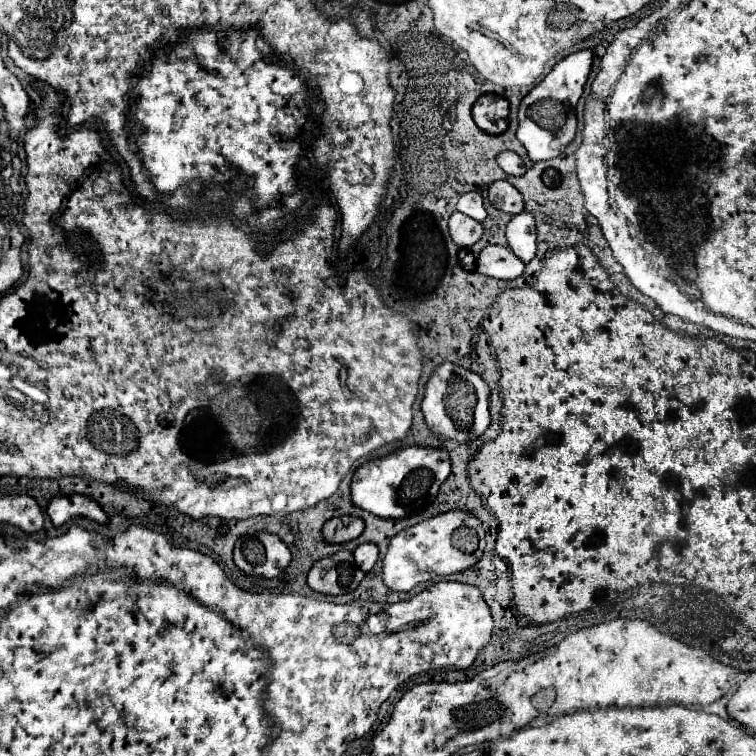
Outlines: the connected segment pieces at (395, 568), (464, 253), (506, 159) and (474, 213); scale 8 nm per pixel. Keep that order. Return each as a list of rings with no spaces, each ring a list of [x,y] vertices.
[[[446,511],[420,521],[418,525],[412,525],[392,537],[388,553],[382,561],[384,583],[392,591],[410,591],[418,583],[430,581],[434,577],[460,573],[482,557],[486,545],[484,535],[486,533],[482,529],[482,521],[466,511]]]
[[[460,249],[458,251],[458,263],[466,271],[474,271],[476,269],[476,259],[474,259],[474,255],[468,249]]]
[[[502,151],[502,153],[496,157],[496,163],[498,163],[508,175],[514,175],[514,177],[526,173],[524,161],[522,161],[520,155],[514,153],[514,151]]]
[[[464,193],[458,201],[458,207],[456,207],[460,213],[464,215],[470,215],[472,219],[476,221],[484,221],[486,219],[486,209],[482,205],[482,197],[480,193]]]

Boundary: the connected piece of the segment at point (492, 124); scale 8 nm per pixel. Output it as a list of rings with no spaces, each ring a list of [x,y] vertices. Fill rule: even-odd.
[[[482,95],[472,109],[476,125],[490,133],[500,135],[508,129],[508,101],[500,95]]]

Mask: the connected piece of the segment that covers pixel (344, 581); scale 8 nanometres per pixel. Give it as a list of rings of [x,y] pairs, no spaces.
[[[346,549],[318,559],[308,573],[308,585],[318,593],[330,595],[350,593],[360,585],[362,579],[362,569],[356,565],[352,553]]]

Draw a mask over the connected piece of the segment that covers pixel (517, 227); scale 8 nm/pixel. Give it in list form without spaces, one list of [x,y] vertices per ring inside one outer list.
[[[522,211],[510,219],[506,225],[508,249],[520,257],[524,263],[532,261],[536,255],[536,223],[528,211]]]

